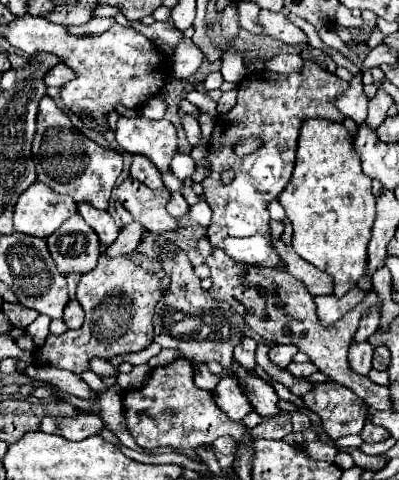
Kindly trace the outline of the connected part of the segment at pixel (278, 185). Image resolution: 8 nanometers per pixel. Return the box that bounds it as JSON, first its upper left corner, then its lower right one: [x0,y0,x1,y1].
[202,61,350,271]

